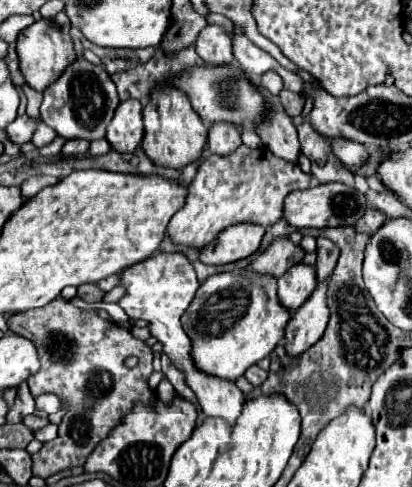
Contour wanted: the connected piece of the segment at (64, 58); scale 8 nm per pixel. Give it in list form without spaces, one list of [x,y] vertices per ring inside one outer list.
[[[44,18],[34,22],[32,26],[24,28],[18,34],[16,52],[18,52],[18,60],[20,60],[20,72],[24,74],[26,84],[38,92],[42,92],[46,86],[50,86],[64,72],[64,68],[76,60],[76,52],[74,52],[68,28],[54,26],[52,20],[44,20]]]

